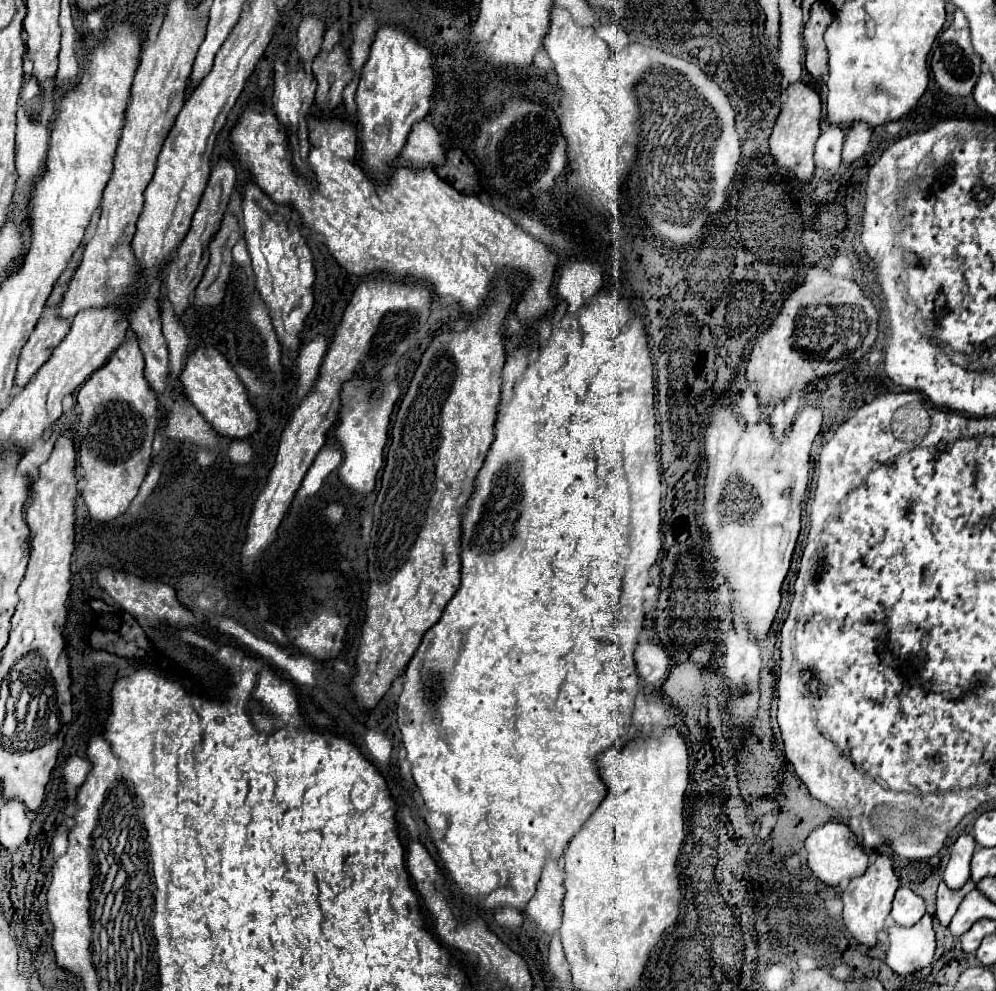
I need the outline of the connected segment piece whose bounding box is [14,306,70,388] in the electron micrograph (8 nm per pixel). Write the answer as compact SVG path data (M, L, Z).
M56 306L46 308L46 312L38 320L30 340L22 348L20 362L18 362L16 376L14 376L14 384L18 388L24 388L32 380L32 376L52 356L54 346L58 346L58 342L62 342L62 338L66 336L66 330L70 330L70 322L62 322L60 318L54 318L54 310L56 310Z

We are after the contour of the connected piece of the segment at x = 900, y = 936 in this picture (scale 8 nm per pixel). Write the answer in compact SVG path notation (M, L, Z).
M924 914L920 922L910 928L890 926L890 948L886 964L898 974L912 974L932 962L936 950L936 938L932 930L932 916Z

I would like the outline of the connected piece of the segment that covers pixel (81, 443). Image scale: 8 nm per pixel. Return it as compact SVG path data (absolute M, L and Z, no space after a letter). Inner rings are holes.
M136 334L130 336L122 346L118 346L116 352L112 352L112 356L108 358L108 362L100 366L80 386L76 400L80 408L78 422L76 422L76 444L78 444L80 476L84 478L82 498L84 498L84 504L88 506L92 520L108 522L122 516L128 510L134 496L138 494L138 488L150 464L152 440L158 428L158 402L144 378L144 358L138 348Z

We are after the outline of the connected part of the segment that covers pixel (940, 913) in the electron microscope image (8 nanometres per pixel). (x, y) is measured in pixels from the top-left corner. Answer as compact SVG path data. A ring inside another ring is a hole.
M968 880L968 884L966 884L962 890L958 890L958 892L948 890L948 886L946 886L944 882L938 886L936 918L938 918L938 922L940 922L942 926L948 926L948 924L950 924L950 920L954 918L954 914L956 914L960 902L962 902L964 896L966 896L970 890L974 890L974 888L976 888L976 884L974 884L972 880Z

